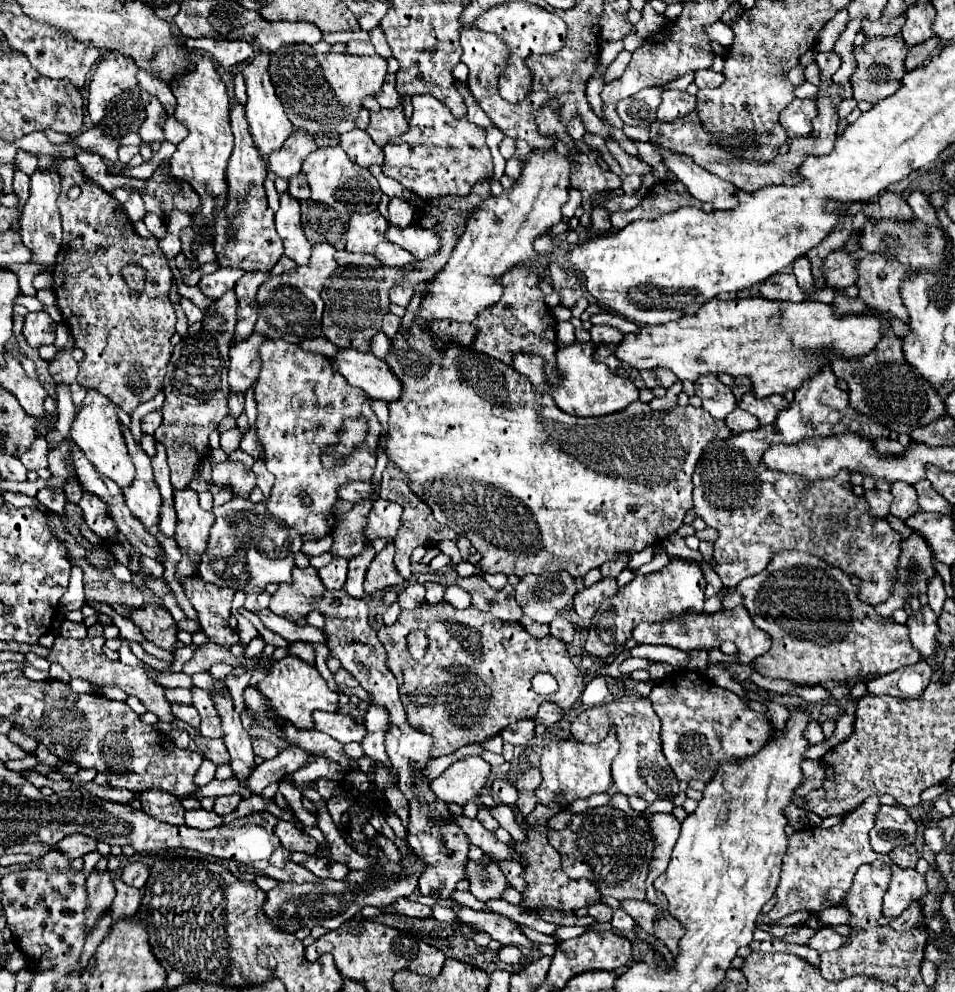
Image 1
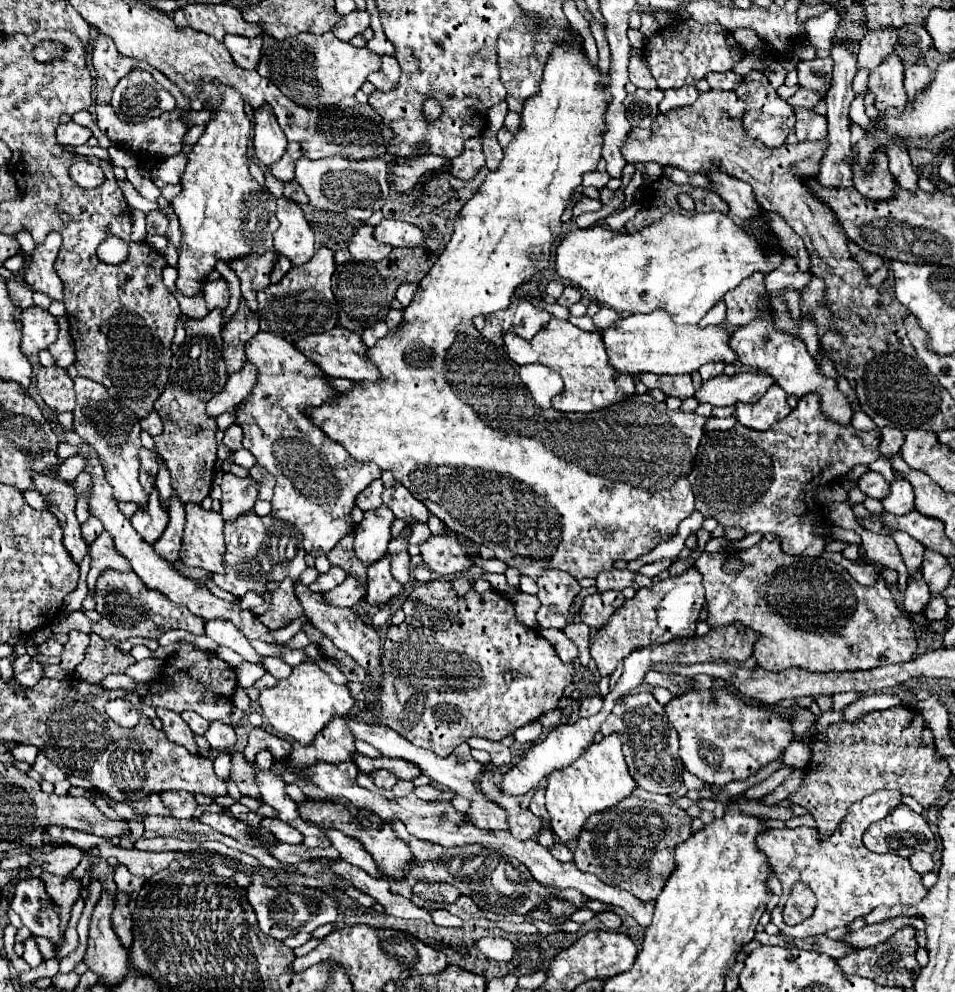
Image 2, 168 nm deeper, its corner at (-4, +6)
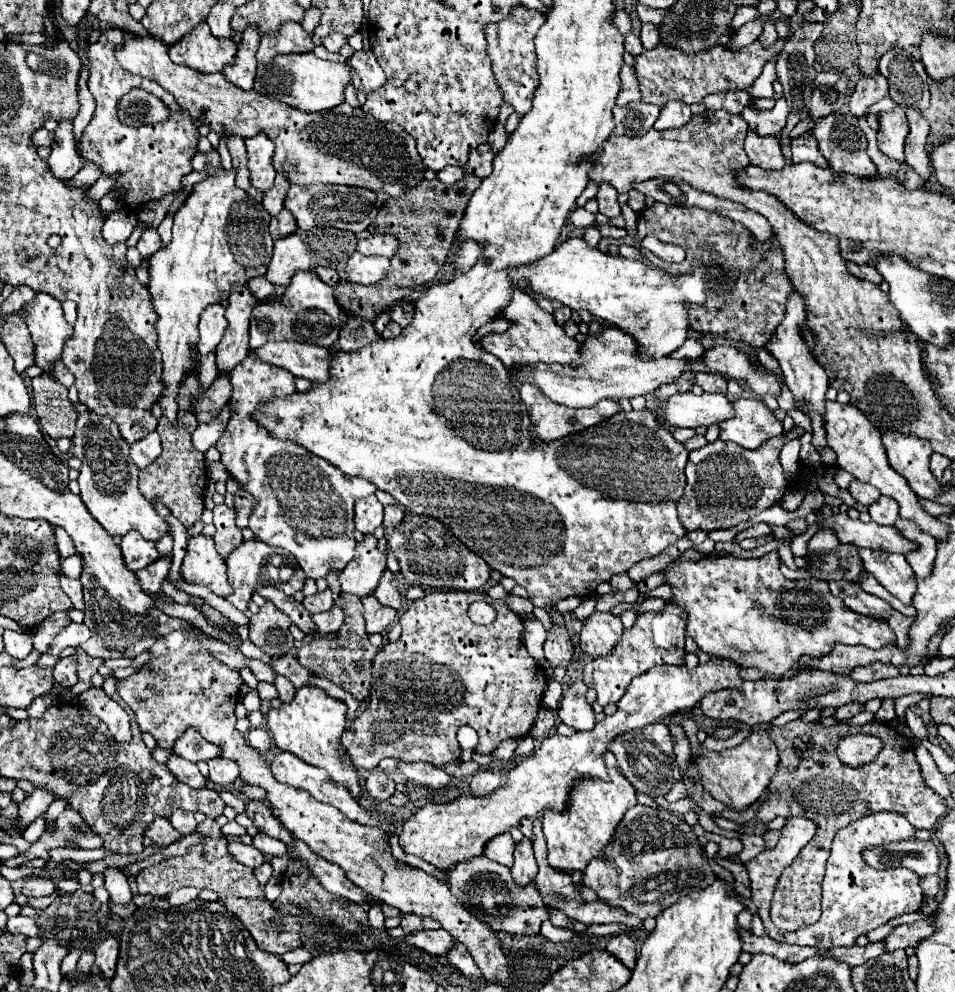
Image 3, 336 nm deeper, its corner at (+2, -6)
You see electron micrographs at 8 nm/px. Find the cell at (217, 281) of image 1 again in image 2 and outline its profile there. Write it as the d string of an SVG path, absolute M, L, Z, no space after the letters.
M223 278L207 282L203 292L205 292L205 302L207 302L209 312L227 308L227 304L229 304L229 288L227 288L227 282Z

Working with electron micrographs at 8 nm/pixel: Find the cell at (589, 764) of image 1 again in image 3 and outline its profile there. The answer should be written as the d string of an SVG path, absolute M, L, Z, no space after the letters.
M609 768L609 780L581 780L569 796L565 812L543 812L543 834L547 838L549 864L559 870L583 872L589 860L601 856L601 848L613 838L615 826L625 812L637 804L635 788L625 780L617 768Z

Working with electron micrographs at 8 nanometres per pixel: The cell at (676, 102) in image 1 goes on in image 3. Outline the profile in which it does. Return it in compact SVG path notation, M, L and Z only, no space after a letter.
M669 102L661 108L661 116L655 122L657 130L665 130L665 128L679 128L683 124L687 124L691 118L691 110L689 104L681 104L681 102Z

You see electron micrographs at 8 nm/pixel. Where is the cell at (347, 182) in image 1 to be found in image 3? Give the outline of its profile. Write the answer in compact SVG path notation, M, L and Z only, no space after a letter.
M315 184L315 186L291 186L285 196L285 208L291 210L291 214L297 220L297 226L301 230L311 228L341 228L351 230L355 234L369 228L369 224L375 222L377 216L377 194L369 188L357 188L357 186L345 186L345 184Z

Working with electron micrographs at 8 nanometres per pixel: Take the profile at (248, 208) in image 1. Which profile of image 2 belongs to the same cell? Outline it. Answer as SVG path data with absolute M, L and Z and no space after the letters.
M269 252L269 256L251 256L251 260L233 260L229 262L231 270L241 280L241 294L251 312L257 312L257 292L267 288L269 272L277 260L277 252Z

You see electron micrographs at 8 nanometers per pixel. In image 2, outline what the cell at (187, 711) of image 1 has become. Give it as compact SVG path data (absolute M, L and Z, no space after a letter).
M183 712L181 714L181 718L189 724L189 728L195 732L195 734L199 734L199 736L203 736L205 732L207 732L207 728L209 728L209 722L207 720L203 720L199 714L195 714L195 712Z

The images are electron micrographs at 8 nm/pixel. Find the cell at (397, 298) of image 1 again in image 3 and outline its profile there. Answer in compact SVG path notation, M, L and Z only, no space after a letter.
M401 302L401 304L395 304L391 310L389 310L391 318L401 326L405 328L409 322L411 322L411 314L413 314L413 304L409 302Z

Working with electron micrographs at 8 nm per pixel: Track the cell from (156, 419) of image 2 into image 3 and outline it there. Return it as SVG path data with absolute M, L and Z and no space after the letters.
M151 432L143 440L139 440L137 444L131 444L131 460L139 468L145 468L153 460L157 460L159 454L161 454L161 438L157 432Z

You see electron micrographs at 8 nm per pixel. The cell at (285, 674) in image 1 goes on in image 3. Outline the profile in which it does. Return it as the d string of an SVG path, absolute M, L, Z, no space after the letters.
M309 686L309 688L299 688L295 692L295 698L287 704L283 702L281 708L271 708L267 712L267 728L273 734L273 740L279 750L291 752L303 762L311 766L319 766L329 772L329 776L349 788L353 796L359 796L359 772L341 756L341 742L339 736L345 730L345 712L347 706L345 702L329 696L325 690Z

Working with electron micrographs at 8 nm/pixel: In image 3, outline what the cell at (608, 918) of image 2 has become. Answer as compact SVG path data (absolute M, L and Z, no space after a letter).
M627 934L611 936L607 942L607 952L617 956L627 968L633 970L633 966L635 966L635 944Z

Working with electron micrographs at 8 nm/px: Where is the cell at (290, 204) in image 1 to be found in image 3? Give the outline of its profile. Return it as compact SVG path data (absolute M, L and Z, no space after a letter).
M297 234L275 240L275 250L265 278L275 286L287 286L297 270L311 268L311 254Z

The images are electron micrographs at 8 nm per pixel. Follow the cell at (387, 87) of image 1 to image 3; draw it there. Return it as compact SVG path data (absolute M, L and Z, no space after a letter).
M355 52L349 60L349 64L355 68L355 76L353 76L353 86L355 90L361 90L365 94L381 88L381 84L385 84L385 72L383 68L377 64L377 58L373 56L373 52Z

